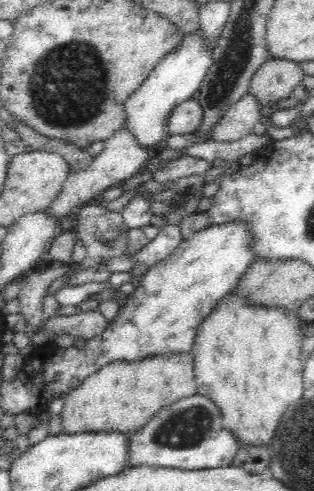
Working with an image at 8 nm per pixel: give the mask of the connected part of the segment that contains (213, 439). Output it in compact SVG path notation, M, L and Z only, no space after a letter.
M190 395L163 407L129 437L129 467L152 466L184 471L214 469L233 464L239 443L223 425L220 408L207 397Z

